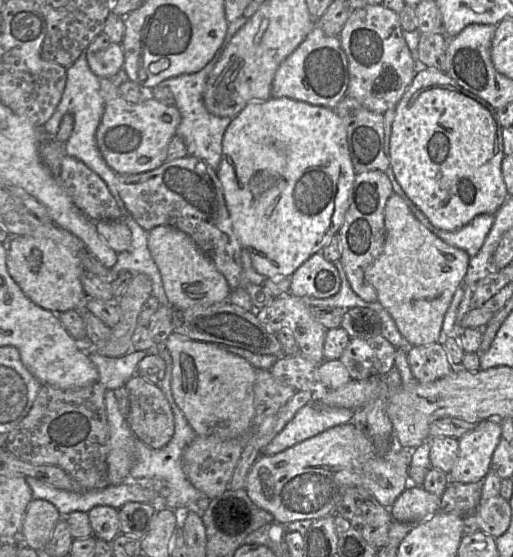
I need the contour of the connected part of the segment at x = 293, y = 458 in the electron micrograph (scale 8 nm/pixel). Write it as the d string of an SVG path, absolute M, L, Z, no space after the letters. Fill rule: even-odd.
M352 423L331 427L318 435L295 444L277 454L261 454L252 465L246 479L248 497L260 508L273 515L274 521L286 525L292 521L318 519L336 511L344 491L351 487L369 490L385 508L390 508L409 484L409 459L411 450L394 444L392 428L392 450L386 455L375 453L369 437Z

